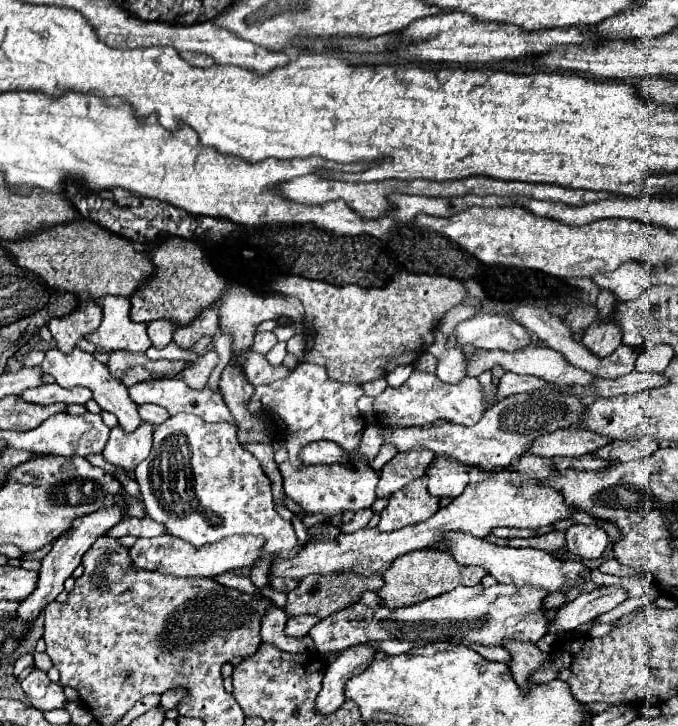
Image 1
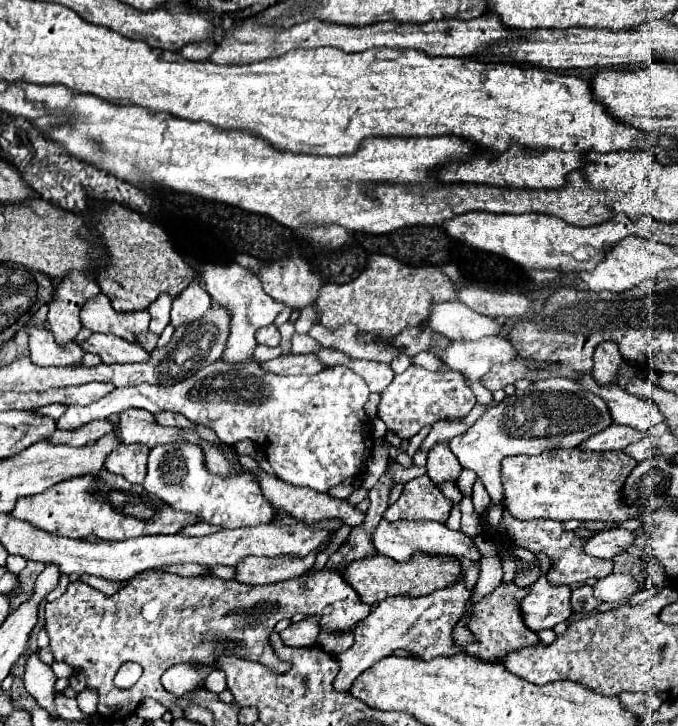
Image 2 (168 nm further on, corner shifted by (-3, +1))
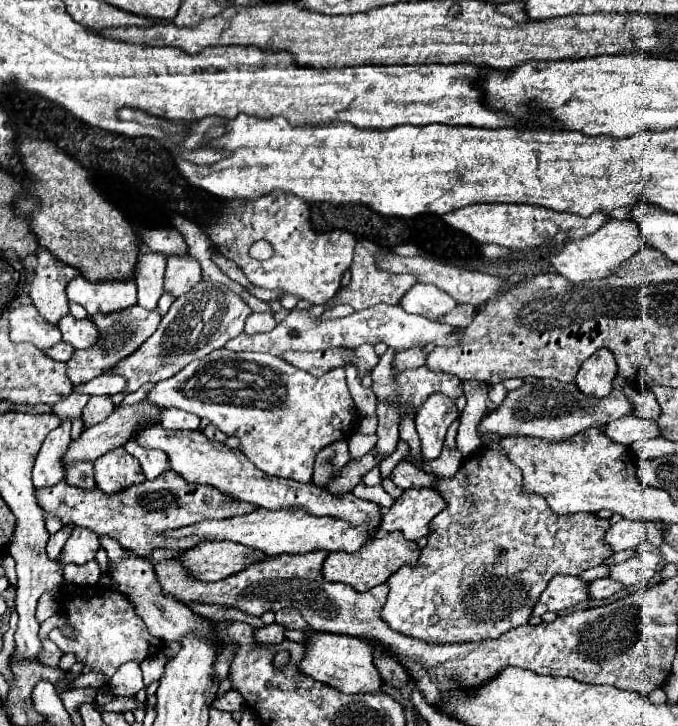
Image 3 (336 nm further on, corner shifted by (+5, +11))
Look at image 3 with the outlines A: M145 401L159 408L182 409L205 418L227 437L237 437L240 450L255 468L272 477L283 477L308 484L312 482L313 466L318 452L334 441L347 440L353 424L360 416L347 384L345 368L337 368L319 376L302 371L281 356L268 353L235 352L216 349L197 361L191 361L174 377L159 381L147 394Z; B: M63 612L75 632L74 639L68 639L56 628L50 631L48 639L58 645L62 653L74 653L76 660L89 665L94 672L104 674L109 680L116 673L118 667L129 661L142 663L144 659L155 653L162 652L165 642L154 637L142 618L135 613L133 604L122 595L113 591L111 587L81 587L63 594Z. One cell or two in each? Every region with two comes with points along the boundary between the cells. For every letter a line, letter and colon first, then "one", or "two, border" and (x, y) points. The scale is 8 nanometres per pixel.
A: one
B: one

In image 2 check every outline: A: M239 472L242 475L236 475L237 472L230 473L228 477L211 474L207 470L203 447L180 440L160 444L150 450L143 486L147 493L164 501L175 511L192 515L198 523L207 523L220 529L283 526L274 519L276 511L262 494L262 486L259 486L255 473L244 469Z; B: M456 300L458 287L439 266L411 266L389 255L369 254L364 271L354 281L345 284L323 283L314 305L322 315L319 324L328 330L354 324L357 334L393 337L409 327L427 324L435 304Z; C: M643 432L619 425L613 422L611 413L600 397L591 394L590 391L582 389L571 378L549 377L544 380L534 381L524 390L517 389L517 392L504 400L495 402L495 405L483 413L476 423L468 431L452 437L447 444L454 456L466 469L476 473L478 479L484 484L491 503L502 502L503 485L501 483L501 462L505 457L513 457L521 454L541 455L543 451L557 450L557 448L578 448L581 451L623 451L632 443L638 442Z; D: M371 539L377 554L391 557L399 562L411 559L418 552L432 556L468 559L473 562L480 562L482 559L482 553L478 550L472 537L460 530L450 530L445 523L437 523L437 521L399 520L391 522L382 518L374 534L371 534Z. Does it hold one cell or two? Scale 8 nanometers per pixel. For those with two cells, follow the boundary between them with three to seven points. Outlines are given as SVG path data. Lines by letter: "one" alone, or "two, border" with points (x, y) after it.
A: one
B: one
C: two, border (612, 423), (592, 434), (576, 447)
D: one

